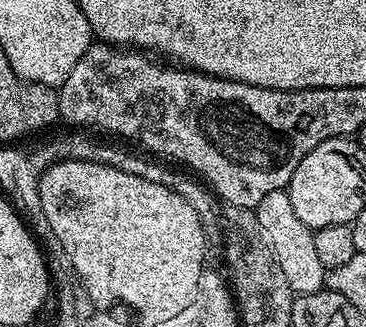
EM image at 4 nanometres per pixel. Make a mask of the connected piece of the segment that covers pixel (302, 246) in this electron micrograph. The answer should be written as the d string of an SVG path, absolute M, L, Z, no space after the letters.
M286 190L269 193L253 210L259 222L259 230L267 240L277 265L281 265L283 279L289 281L291 290L296 295L324 290L328 270L321 265L313 245L314 230L307 227L305 221L301 221L301 217L297 217L297 212L293 209L293 201L289 201Z

